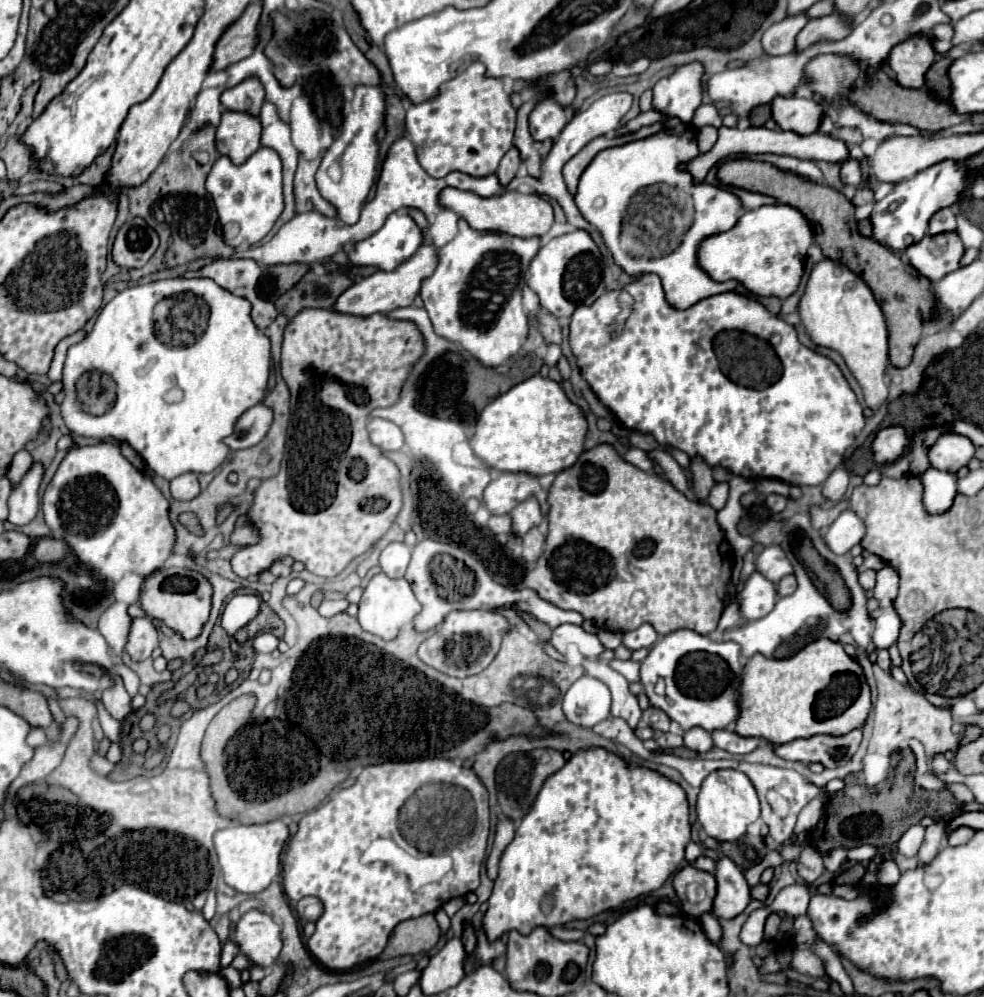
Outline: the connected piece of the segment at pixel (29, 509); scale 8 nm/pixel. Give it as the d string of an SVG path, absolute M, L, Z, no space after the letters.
M33 463L33 467L27 471L27 475L21 479L19 487L11 491L9 497L9 523L13 525L27 525L35 519L39 509L39 483L43 477L43 466Z

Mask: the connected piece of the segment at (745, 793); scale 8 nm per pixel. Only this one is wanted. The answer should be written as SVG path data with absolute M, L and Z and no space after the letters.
M719 769L707 775L697 797L697 819L709 837L717 841L737 841L747 833L747 827L759 819L761 803L751 779L735 769Z

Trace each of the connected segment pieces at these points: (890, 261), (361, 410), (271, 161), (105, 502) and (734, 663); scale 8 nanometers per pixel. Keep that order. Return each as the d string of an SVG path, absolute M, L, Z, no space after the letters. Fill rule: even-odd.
M733 159L719 167L719 181L725 185L733 185L739 189L763 193L775 197L779 203L797 207L811 223L815 235L815 243L823 249L823 255L831 261L837 261L857 273L873 291L877 303L883 309L889 329L889 359L895 367L907 367L913 359L915 345L923 335L923 327L931 323L933 313L937 309L937 299L931 289L931 281L919 275L899 253L889 247L881 247L875 239L863 237L847 217L837 211L855 211L853 203L829 185L809 181L797 173L781 171L771 163L751 161L751 159Z
M309 309L309 311L301 311L285 329L285 341L283 341L283 353L281 353L281 375L291 391L291 423L287 429L287 447L285 447L285 457L281 461L281 471L275 477L263 479L259 489L255 491L255 503L249 511L249 517L253 521L253 525L259 529L261 541L257 545L249 545L243 551L235 553L231 559L233 571L239 577L253 577L263 573L265 569L271 567L273 561L281 559L281 557L291 557L295 561L301 561L311 573L319 575L319 577L335 577L339 575L355 557L367 553L391 527L391 523L395 521L399 509L401 509L401 489L399 489L399 471L395 467L393 461L387 459L387 463L379 463L381 461L381 451L369 441L369 435L363 435L363 425L365 419L369 417L369 413L375 407L391 407L393 403L399 401L401 389L407 381L407 377L411 375L413 365L425 355L425 339L423 333L419 331L419 327L413 321L397 321L397 319L389 319L383 313L375 313L367 319L361 317L353 317L353 315L341 315L335 311L325 311L325 309Z
M259 147L245 163L235 165L227 155L219 155L207 177L207 191L213 197L215 209L219 211L219 223L239 225L239 233L227 241L233 247L259 243L271 229L283 211L281 191L281 159L277 151Z
M99 443L91 447L71 447L63 457L53 481L45 489L41 503L45 523L51 531L63 537L79 561L87 567L93 567L97 573L109 581L119 581L125 573L153 573L163 567L165 559L173 551L175 531L167 517L169 501L153 485L153 481L137 471L119 451L119 447L109 443Z
M679 629L663 637L651 647L649 655L641 663L641 683L653 707L663 709L683 731L691 727L703 727L705 731L729 729L739 719L739 687L743 667L739 661L741 647L733 641L711 641L707 635L699 635L691 629ZM657 679L663 679L667 693L661 697L655 693Z

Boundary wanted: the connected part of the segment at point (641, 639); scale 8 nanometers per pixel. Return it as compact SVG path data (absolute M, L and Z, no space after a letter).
M641 625L635 631L629 631L623 635L623 645L629 649L641 649L641 647L651 647L657 641L657 633L651 625Z

